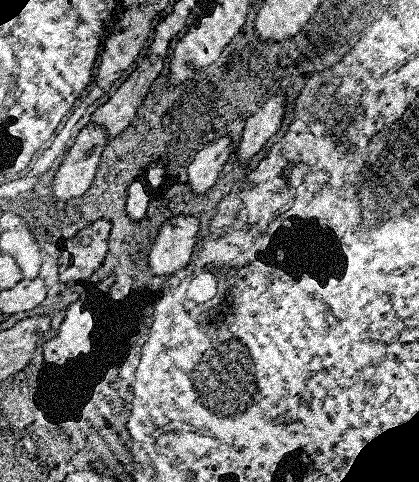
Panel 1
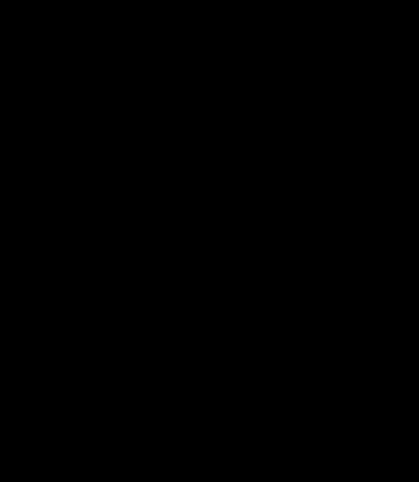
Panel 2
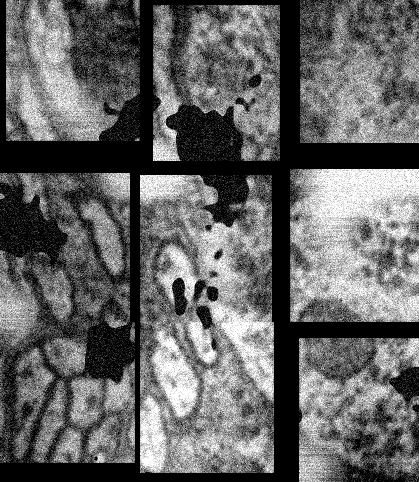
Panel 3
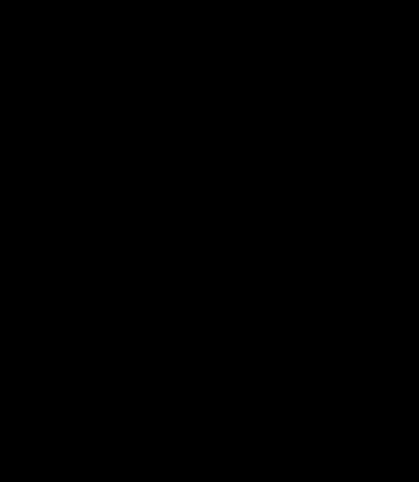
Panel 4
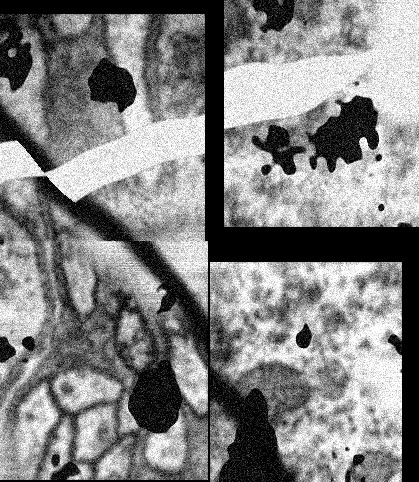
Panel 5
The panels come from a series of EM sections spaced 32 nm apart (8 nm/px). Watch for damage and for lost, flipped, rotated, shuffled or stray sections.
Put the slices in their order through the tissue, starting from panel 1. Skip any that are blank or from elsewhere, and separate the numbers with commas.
1, 3, 5

